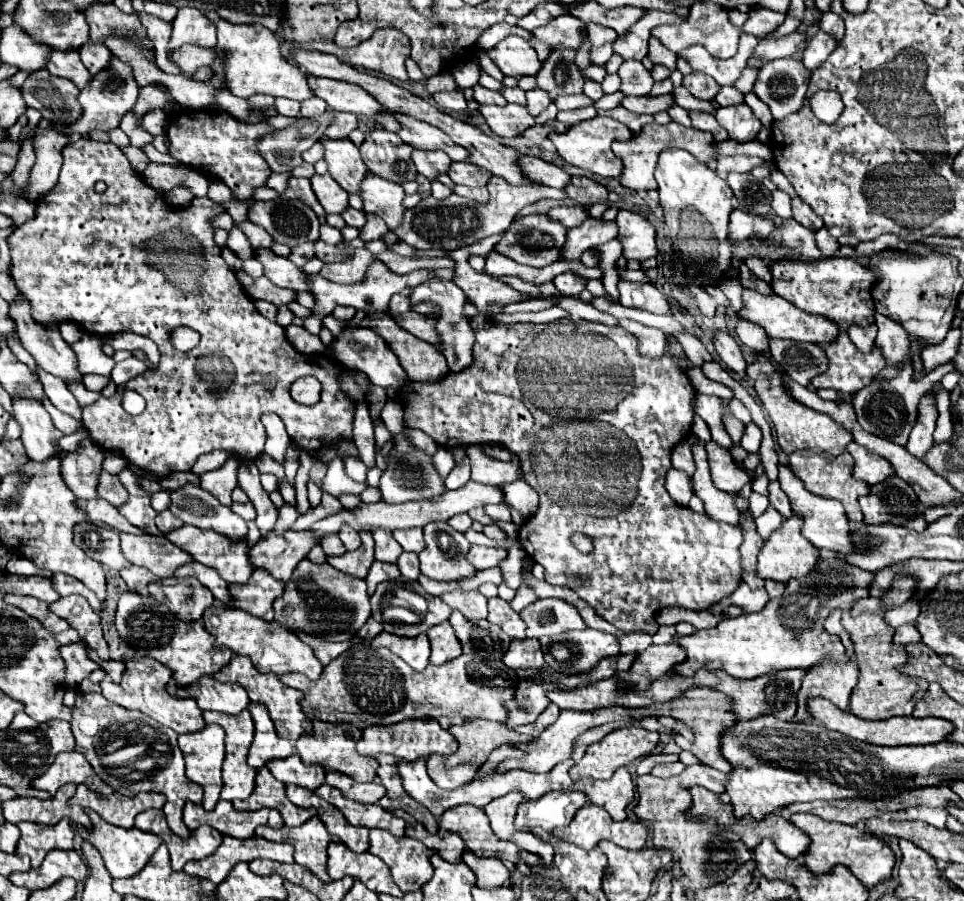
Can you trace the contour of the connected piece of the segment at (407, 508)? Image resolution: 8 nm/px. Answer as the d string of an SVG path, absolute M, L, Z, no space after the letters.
M469 480L463 488L447 490L445 494L441 494L439 498L433 498L433 500L419 500L419 502L405 502L405 504L377 502L377 504L361 504L355 512L341 510L335 516L329 516L329 518L323 518L323 520L315 522L311 530L317 534L317 538L323 538L325 534L337 534L345 522L351 524L353 530L373 530L373 528L395 530L395 528L411 528L411 526L419 526L421 528L421 526L425 526L431 520L449 520L451 516L461 514L461 512L469 512L475 506L499 504L499 502L501 502L501 492L495 486L487 486L487 484Z

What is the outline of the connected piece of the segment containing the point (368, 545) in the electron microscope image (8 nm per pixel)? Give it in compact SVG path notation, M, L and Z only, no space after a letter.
M359 534L361 536L361 548L355 552L345 552L343 556L331 556L327 562L335 566L337 570L345 570L345 574L353 574L357 578L365 578L369 572L369 566L373 564L373 538L371 534Z

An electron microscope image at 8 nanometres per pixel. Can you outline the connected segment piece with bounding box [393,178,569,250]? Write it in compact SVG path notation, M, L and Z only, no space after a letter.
M501 178L489 180L489 202L479 204L475 200L451 194L449 198L437 200L433 196L421 200L415 208L405 212L405 222L393 230L403 242L415 246L417 250L457 250L475 244L481 238L501 234L507 230L509 222L517 216L517 212L541 198L555 198L565 200L569 198L565 190L561 188L547 188L545 190L533 190L533 186L513 188L507 182L501 182Z

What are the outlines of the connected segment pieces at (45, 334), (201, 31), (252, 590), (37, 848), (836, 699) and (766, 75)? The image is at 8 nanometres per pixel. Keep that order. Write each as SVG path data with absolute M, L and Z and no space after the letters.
M19 298L19 300L11 302L9 304L9 318L15 324L15 332L19 334L21 342L23 342L23 348L37 360L37 364L43 370L47 370L47 372L51 372L51 374L55 374L63 380L81 380L81 374L77 372L77 360L75 360L75 354L73 354L71 346L61 338L57 326L37 326L37 322L31 318L29 300Z
M179 8L173 20L173 36L167 52L183 44L199 44L205 48L215 46L215 24L197 8Z
M255 568L249 582L229 586L233 608L241 608L257 618L273 620L273 600L283 594L283 582L273 578L265 568Z
M63 818L55 826L41 826L33 822L17 824L21 830L21 840L17 844L17 854L27 854L31 866L41 866L45 854L53 848L71 850L73 848L73 830L69 818Z
M847 650L847 658L849 658L847 662L823 662L807 670L801 690L799 690L795 722L809 720L809 714L805 710L805 700L815 698L815 696L827 698L837 708L847 710L849 694L855 688L857 676L859 676L855 650Z
M781 58L767 62L755 80L753 92L771 108L775 120L797 112L805 100L811 72L801 60Z

